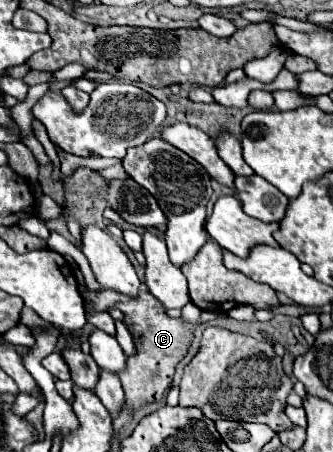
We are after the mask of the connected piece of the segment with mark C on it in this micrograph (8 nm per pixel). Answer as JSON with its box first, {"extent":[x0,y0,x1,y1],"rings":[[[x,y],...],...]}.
{"extent":[74,269,217,410],"rings":[[[75,269],[74,275],[79,282],[83,283],[85,290],[87,290],[90,308],[95,311],[105,312],[107,312],[107,308],[119,308],[125,314],[123,322],[125,322],[125,326],[129,328],[129,332],[131,332],[131,336],[135,340],[137,354],[129,356],[125,370],[119,372],[119,380],[121,380],[123,390],[125,390],[123,408],[139,410],[143,406],[159,402],[163,398],[163,394],[171,388],[175,366],[181,362],[181,358],[187,354],[187,350],[191,346],[193,330],[201,322],[215,320],[217,314],[215,312],[201,312],[197,322],[185,322],[181,318],[167,316],[167,310],[163,308],[163,304],[159,304],[159,300],[155,300],[155,296],[151,296],[151,292],[147,292],[145,288],[135,298],[123,296],[123,294],[119,294],[115,290],[92,292],[86,287],[82,272],[79,269]]]}

